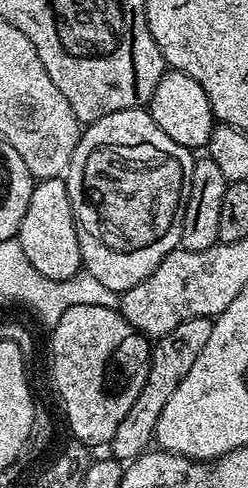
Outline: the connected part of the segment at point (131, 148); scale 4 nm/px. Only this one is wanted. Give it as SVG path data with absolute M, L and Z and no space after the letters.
M143 108L122 110L121 112L113 112L109 116L101 116L101 120L90 123L80 133L79 143L73 152L73 160L69 164L65 177L69 188L69 200L75 217L79 251L83 257L82 269L86 273L92 274L97 280L101 280L101 284L105 284L107 290L112 290L115 294L122 295L123 291L141 284L141 280L145 280L153 273L157 268L157 264L161 264L161 260L165 260L165 256L179 246L179 237L181 236L183 217L185 216L185 204L187 203L187 191L189 189L185 176L190 176L193 172L195 159L196 155L188 150L187 147L177 144L177 140L173 140L170 134L161 132L161 128L157 128L151 113Z

